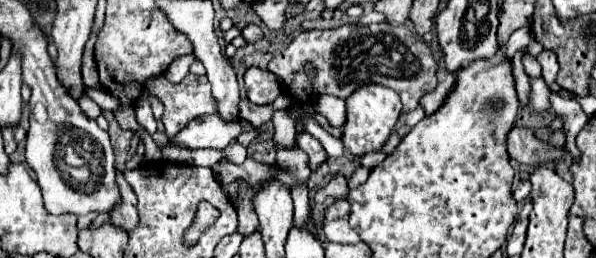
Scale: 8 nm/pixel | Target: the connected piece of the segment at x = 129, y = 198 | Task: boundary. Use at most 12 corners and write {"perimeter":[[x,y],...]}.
{"perimeter":[[116,173],[120,201],[110,221],[122,229],[136,225],[136,195]]}

